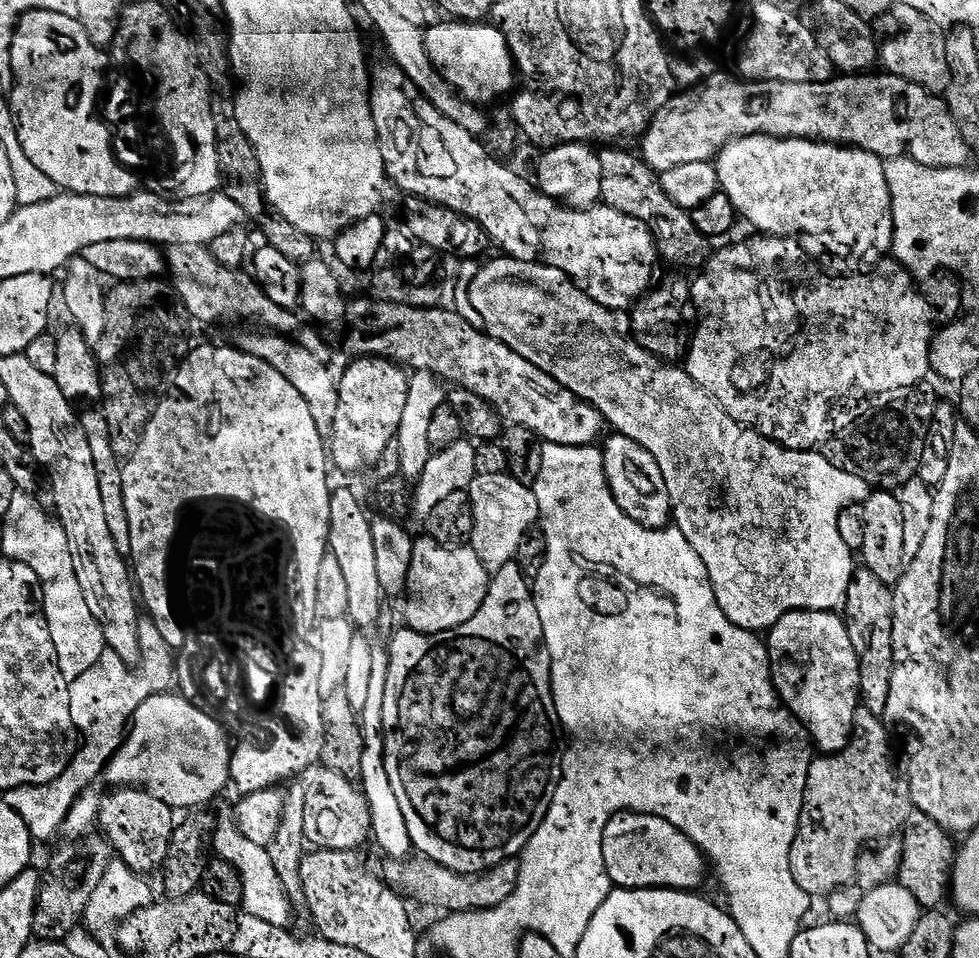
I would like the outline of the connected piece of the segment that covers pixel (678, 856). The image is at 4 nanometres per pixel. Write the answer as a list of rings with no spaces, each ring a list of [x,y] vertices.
[[[619,812],[616,816],[610,818],[610,822],[606,822],[606,830],[602,834],[602,858],[604,859],[604,873],[612,879],[616,888],[675,888],[677,890],[696,890],[699,884],[704,880],[704,868],[706,872],[706,857],[696,843],[690,838],[686,838],[686,834],[682,834],[682,830],[678,830],[674,826],[670,826],[670,822],[666,822],[663,816],[648,816],[645,812]]]

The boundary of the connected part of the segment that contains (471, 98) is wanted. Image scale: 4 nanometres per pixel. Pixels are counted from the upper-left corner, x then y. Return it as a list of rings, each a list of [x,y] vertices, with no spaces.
[[[488,22],[448,23],[452,24],[436,24],[432,29],[424,32],[424,46],[429,58],[432,59],[432,67],[469,102],[496,100],[499,96],[506,95],[508,91],[511,93],[518,84],[518,69],[512,62],[512,52],[508,49],[508,44],[504,41],[499,27]]]

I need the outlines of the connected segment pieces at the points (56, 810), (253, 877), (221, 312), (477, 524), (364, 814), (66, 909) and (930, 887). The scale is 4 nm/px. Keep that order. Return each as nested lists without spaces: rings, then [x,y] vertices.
[[[144,616],[139,622],[140,663],[135,669],[122,662],[122,658],[117,655],[106,652],[96,666],[89,668],[88,672],[78,677],[78,680],[69,683],[70,714],[75,722],[76,731],[82,739],[82,747],[77,751],[76,757],[70,762],[70,766],[65,772],[58,778],[54,778],[54,782],[49,784],[31,784],[3,793],[2,799],[6,802],[6,806],[10,806],[10,810],[14,810],[14,814],[18,814],[18,818],[22,818],[22,822],[26,822],[26,830],[30,830],[33,841],[52,840],[56,835],[58,837],[61,835],[66,818],[76,799],[83,792],[91,789],[95,785],[92,783],[96,779],[98,781],[101,779],[106,765],[123,744],[123,738],[131,723],[131,718],[137,712],[138,707],[142,706],[142,702],[146,698],[152,695],[163,695],[173,687],[176,680],[174,650],[171,650],[157,624],[150,619],[152,618]]]
[[[221,815],[218,819],[214,852],[242,874],[242,906],[246,914],[254,914],[254,918],[263,918],[273,926],[288,928],[291,925],[294,905],[282,886],[282,878],[278,878],[278,870],[274,870],[274,862],[270,862],[268,849],[250,842],[231,815]]]
[[[171,244],[165,251],[165,261],[170,283],[186,306],[189,317],[196,323],[212,324],[224,318],[254,320],[277,335],[296,336],[303,317],[293,309],[280,307],[267,298],[255,277],[245,269],[226,268],[214,258],[205,244]]]
[[[508,472],[477,475],[472,479],[472,485],[466,491],[474,506],[474,534],[470,541],[470,547],[474,550],[474,554],[478,554],[482,566],[487,568],[489,573],[494,574],[502,566],[515,561],[518,546],[522,546],[522,538],[526,538],[526,534],[531,528],[537,527],[540,511],[535,491],[516,481]]]
[[[320,766],[315,769],[312,792],[305,795],[306,838],[313,849],[329,848],[335,852],[351,852],[363,849],[372,834],[370,806],[363,791],[349,777]]]
[[[89,834],[78,840],[68,840],[52,856],[48,869],[40,877],[40,893],[34,910],[33,933],[56,932],[55,939],[63,942],[76,928],[84,924],[86,906],[102,882],[102,874],[112,865],[112,844],[100,834]]]
[[[913,810],[906,818],[902,829],[902,862],[900,863],[900,874],[898,882],[906,890],[910,890],[910,894],[914,894],[914,898],[920,903],[921,909],[936,910],[941,907],[940,904],[950,896],[952,887],[952,866],[956,863],[957,845],[952,845],[953,837],[942,826],[938,826],[938,822],[934,822],[934,818],[930,818],[930,814],[922,814]]]

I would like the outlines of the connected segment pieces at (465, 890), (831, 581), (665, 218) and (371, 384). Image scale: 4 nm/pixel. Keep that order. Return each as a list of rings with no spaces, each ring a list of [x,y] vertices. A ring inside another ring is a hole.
[[[412,858],[407,862],[389,859],[382,871],[382,876],[401,896],[409,901],[417,900],[420,904],[429,904],[432,908],[445,908],[445,913],[481,912],[487,908],[496,908],[518,886],[520,873],[519,859],[503,860],[488,872],[478,872],[475,876],[464,876],[461,872],[450,870],[438,862],[427,858]]]
[[[511,258],[499,259],[490,261],[473,278],[472,285],[468,288],[468,300],[472,303],[473,310],[480,315],[479,323],[483,331],[498,342],[510,346],[510,350],[522,354],[526,362],[550,374],[550,378],[566,386],[566,390],[570,390],[587,404],[594,405],[604,415],[605,421],[611,427],[612,424],[616,427],[613,429],[619,435],[629,436],[634,442],[638,442],[638,446],[645,448],[654,458],[654,462],[658,462],[662,470],[662,478],[666,478],[666,490],[670,494],[674,527],[683,534],[686,542],[690,542],[690,546],[694,546],[694,554],[702,558],[702,566],[706,566],[706,574],[710,578],[712,589],[716,591],[716,601],[718,606],[722,606],[722,614],[726,614],[726,618],[730,618],[730,622],[734,622],[734,626],[742,630],[764,634],[776,625],[778,618],[782,618],[788,612],[836,612],[843,609],[854,571],[854,563],[852,564],[854,552],[846,546],[846,542],[842,542],[842,534],[838,534],[838,514],[844,508],[859,505],[867,500],[870,495],[868,484],[862,482],[862,478],[854,478],[854,474],[846,474],[846,470],[838,470],[838,466],[830,466],[823,451],[799,452],[784,448],[756,429],[730,418],[730,414],[722,410],[722,406],[713,396],[706,394],[706,390],[702,390],[692,381],[683,367],[660,360],[641,344],[637,344],[625,329],[625,333],[620,329],[620,324],[616,321],[617,313],[613,309],[598,306],[598,302],[590,299],[562,270],[534,262],[522,262]]]
[[[616,150],[605,151],[600,158],[602,162],[600,194],[603,203],[622,214],[630,214],[630,218],[638,218],[643,224],[647,220],[656,220],[654,235],[657,255],[663,261],[665,259],[668,263],[682,268],[703,267],[708,261],[712,248],[709,239],[701,234],[693,223],[693,213],[670,202],[670,198],[666,198],[666,190],[662,190],[659,175],[653,172],[650,165],[645,164],[639,155],[631,156],[628,152],[612,151]]]
[[[366,356],[363,358],[356,358],[351,361],[353,364],[345,370],[344,373],[339,373],[338,383],[340,386],[340,397],[338,398],[338,415],[334,418],[334,426],[332,427],[332,434],[330,437],[330,460],[340,472],[364,472],[375,469],[377,462],[382,458],[382,454],[386,450],[386,446],[394,443],[398,430],[402,426],[402,414],[406,410],[406,396],[408,394],[408,381],[410,379],[409,373],[405,371],[401,365],[386,360],[378,356]]]

